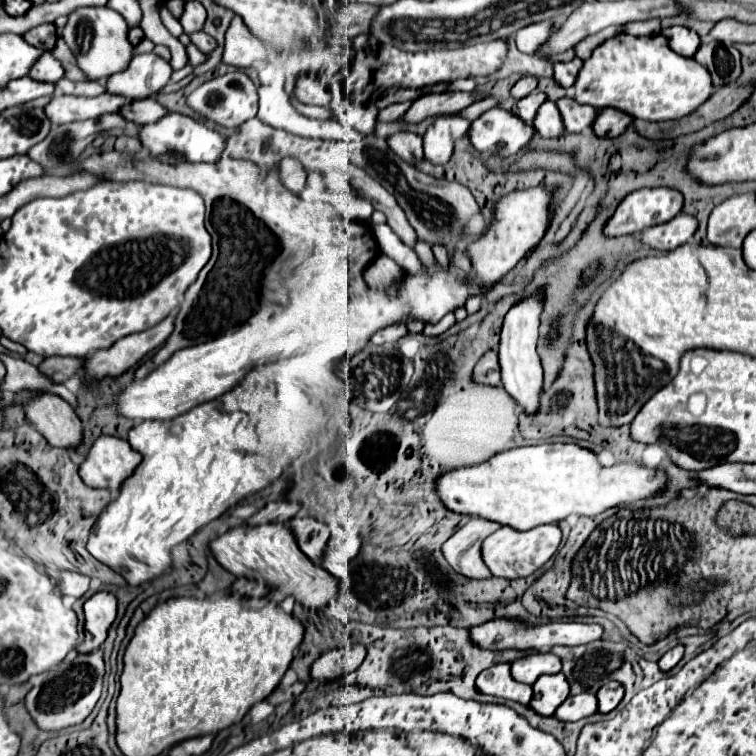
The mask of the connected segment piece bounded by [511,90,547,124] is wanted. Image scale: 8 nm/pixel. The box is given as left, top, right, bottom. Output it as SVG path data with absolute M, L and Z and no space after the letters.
M531 92L527 98L521 98L515 102L513 106L513 114L519 116L525 124L531 124L533 122L533 114L537 114L537 106L541 106L541 102L545 102L545 94L543 92Z

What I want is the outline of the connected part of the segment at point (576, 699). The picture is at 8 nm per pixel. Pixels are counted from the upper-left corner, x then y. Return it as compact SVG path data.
M577 694L569 696L557 710L555 718L561 722L577 722L581 718L587 718L597 712L597 698L595 694Z

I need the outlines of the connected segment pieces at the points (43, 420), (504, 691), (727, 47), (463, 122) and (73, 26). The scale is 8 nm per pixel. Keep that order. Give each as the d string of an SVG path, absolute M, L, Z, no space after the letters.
M43 394L25 406L27 418L57 448L77 448L83 442L83 424L75 410L55 394Z
M495 664L489 670L483 670L477 676L477 690L481 694L513 700L519 704L529 704L533 696L533 688L521 682L515 682L509 670L509 664Z
M701 40L693 58L709 70L715 88L725 82L735 82L741 74L741 54L733 44L721 44L717 40L705 44L705 40Z
M437 116L433 124L423 134L423 154L433 164L445 164L453 154L453 144L457 138L465 136L469 130L469 120L455 116Z
M107 6L101 8L81 8L69 14L67 26L61 30L67 46L71 48L77 66L85 74L87 80L93 82L103 82L111 74L117 74L125 70L133 58L133 44L127 38L129 26L121 18L121 14L109 10Z

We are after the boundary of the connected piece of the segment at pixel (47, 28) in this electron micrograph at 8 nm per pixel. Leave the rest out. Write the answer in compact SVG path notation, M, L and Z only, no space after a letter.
M39 24L39 26L31 28L31 30L27 30L23 34L23 38L31 46L37 46L41 50L51 50L55 46L55 38L57 38L55 24Z

